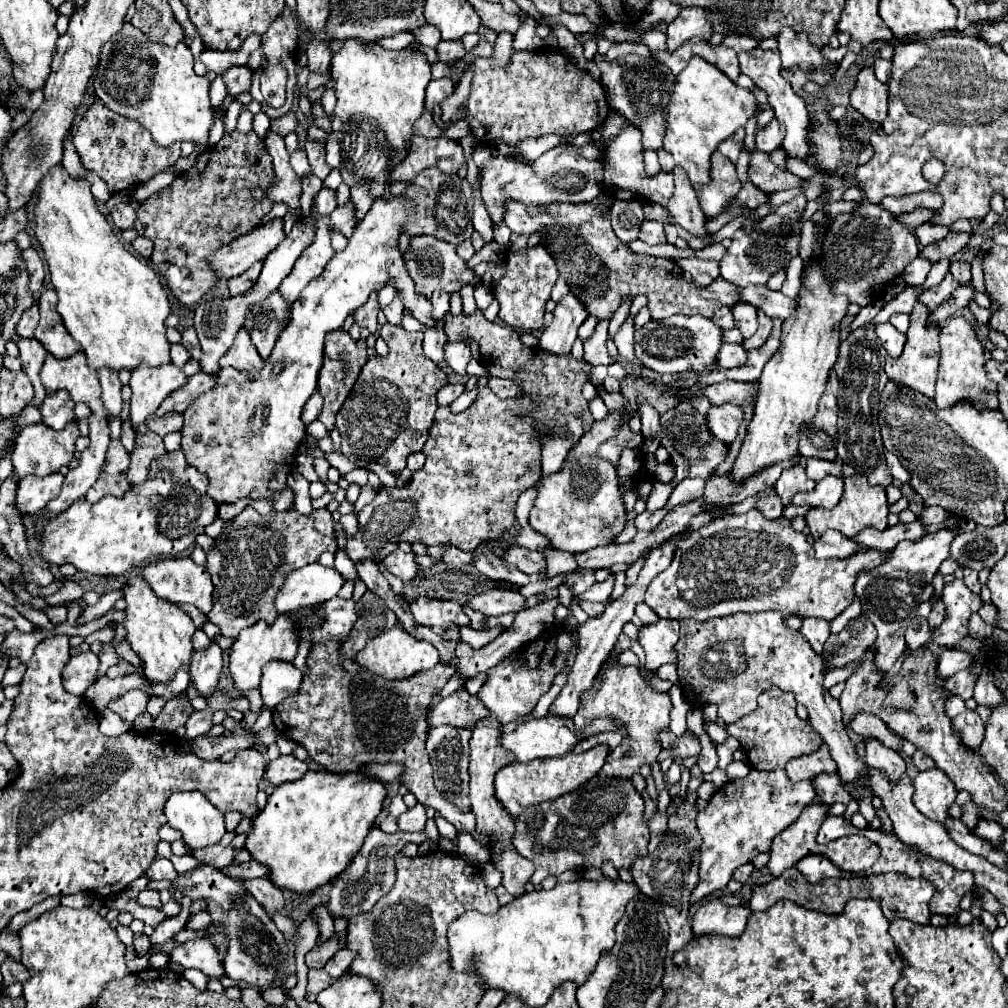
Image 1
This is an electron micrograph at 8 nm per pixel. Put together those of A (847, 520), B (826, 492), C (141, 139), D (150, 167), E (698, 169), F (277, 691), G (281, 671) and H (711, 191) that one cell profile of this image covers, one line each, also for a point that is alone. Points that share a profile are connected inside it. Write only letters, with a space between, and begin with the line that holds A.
A
B
C D
E
F G
H

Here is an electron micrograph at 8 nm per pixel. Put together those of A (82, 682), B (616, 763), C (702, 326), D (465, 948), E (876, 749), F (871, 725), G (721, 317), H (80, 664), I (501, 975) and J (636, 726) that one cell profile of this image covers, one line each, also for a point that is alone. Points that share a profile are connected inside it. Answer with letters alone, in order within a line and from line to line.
A H
B J
C
D I
E
F
G

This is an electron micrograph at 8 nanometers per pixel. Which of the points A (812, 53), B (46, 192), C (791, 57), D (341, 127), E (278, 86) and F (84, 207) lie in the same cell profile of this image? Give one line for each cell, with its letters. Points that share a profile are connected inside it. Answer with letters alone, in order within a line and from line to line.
A C
B F
D
E

